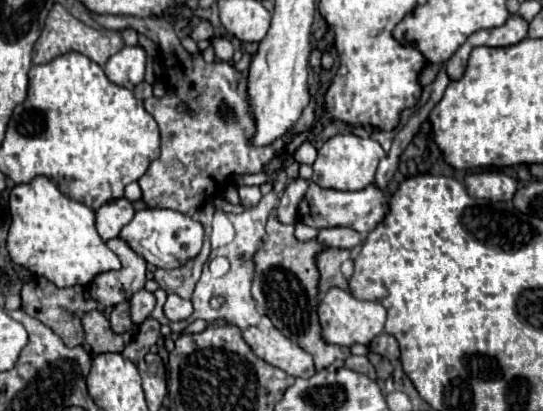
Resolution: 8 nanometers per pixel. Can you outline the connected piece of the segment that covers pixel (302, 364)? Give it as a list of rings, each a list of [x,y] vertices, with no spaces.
[[[248,327],[246,331],[242,331],[242,337],[260,359],[286,371],[292,377],[308,379],[316,373],[312,355],[308,355],[300,345],[284,337],[276,327],[268,331],[262,331],[258,327]]]

